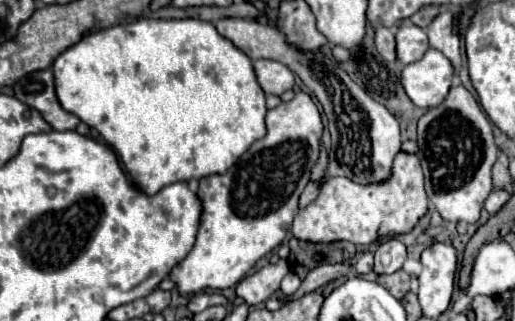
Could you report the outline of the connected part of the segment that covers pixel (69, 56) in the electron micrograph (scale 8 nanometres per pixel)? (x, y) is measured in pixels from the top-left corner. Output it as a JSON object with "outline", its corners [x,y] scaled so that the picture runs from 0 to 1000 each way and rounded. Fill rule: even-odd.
{"outline":[[[262,59],[250,72],[219,78],[173,109],[161,109],[161,121],[134,153],[126,153],[103,196],[103,234],[107,234],[107,277],[115,321],[134,352],[150,358],[161,383],[188,402],[196,427],[223,464],[235,508],[243,514],[254,558],[289,607],[301,607],[313,583],[367,564],[367,558],[390,558],[410,539],[437,539],[499,433],[515,421],[515,290],[499,259],[499,240],[491,227],[487,184],[460,153],[445,121],[421,103],[417,78],[390,59]]]}

